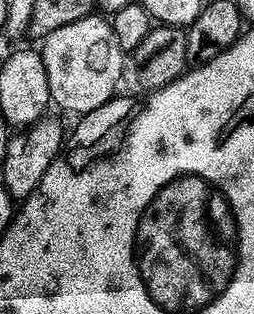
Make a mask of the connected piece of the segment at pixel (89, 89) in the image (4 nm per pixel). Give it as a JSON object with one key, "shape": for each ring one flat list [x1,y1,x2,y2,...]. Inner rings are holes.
{"shape":[[90,16,55,32,42,49,49,69,52,103,61,109,84,116,99,111,114,101,125,74,127,52,122,48,112,23]]}

